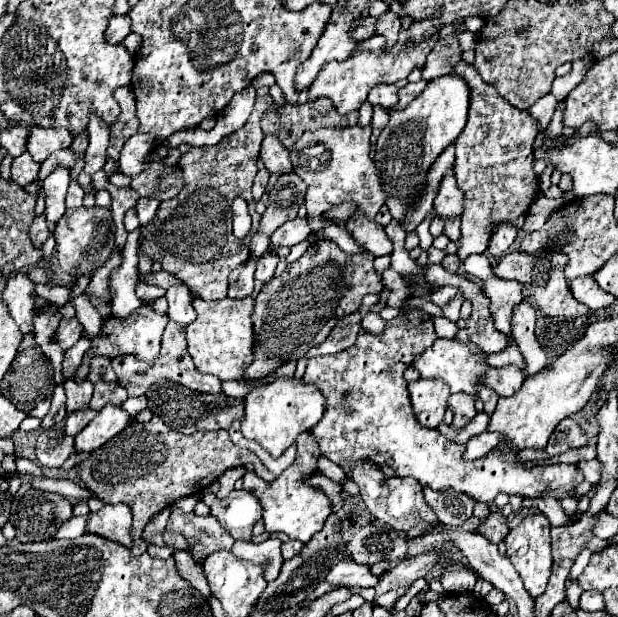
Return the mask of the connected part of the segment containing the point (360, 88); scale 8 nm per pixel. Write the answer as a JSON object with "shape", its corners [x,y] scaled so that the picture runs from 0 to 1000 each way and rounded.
{"shape":[[[689,29],[667,36],[660,49],[650,49],[644,58],[644,68],[638,78],[625,78],[625,65],[618,58],[605,55],[595,65],[586,65],[576,78],[576,91],[557,100],[534,100],[521,107],[521,117],[508,130],[502,143],[502,162],[515,156],[531,156],[540,162],[540,172],[550,185],[563,185],[570,178],[579,178],[586,165],[592,165],[592,156],[599,143],[612,136],[641,136],[644,130],[657,130],[670,110],[683,110],[689,104],[689,91],[709,68],[709,55],[715,49],[715,32],[712,29]]]}

